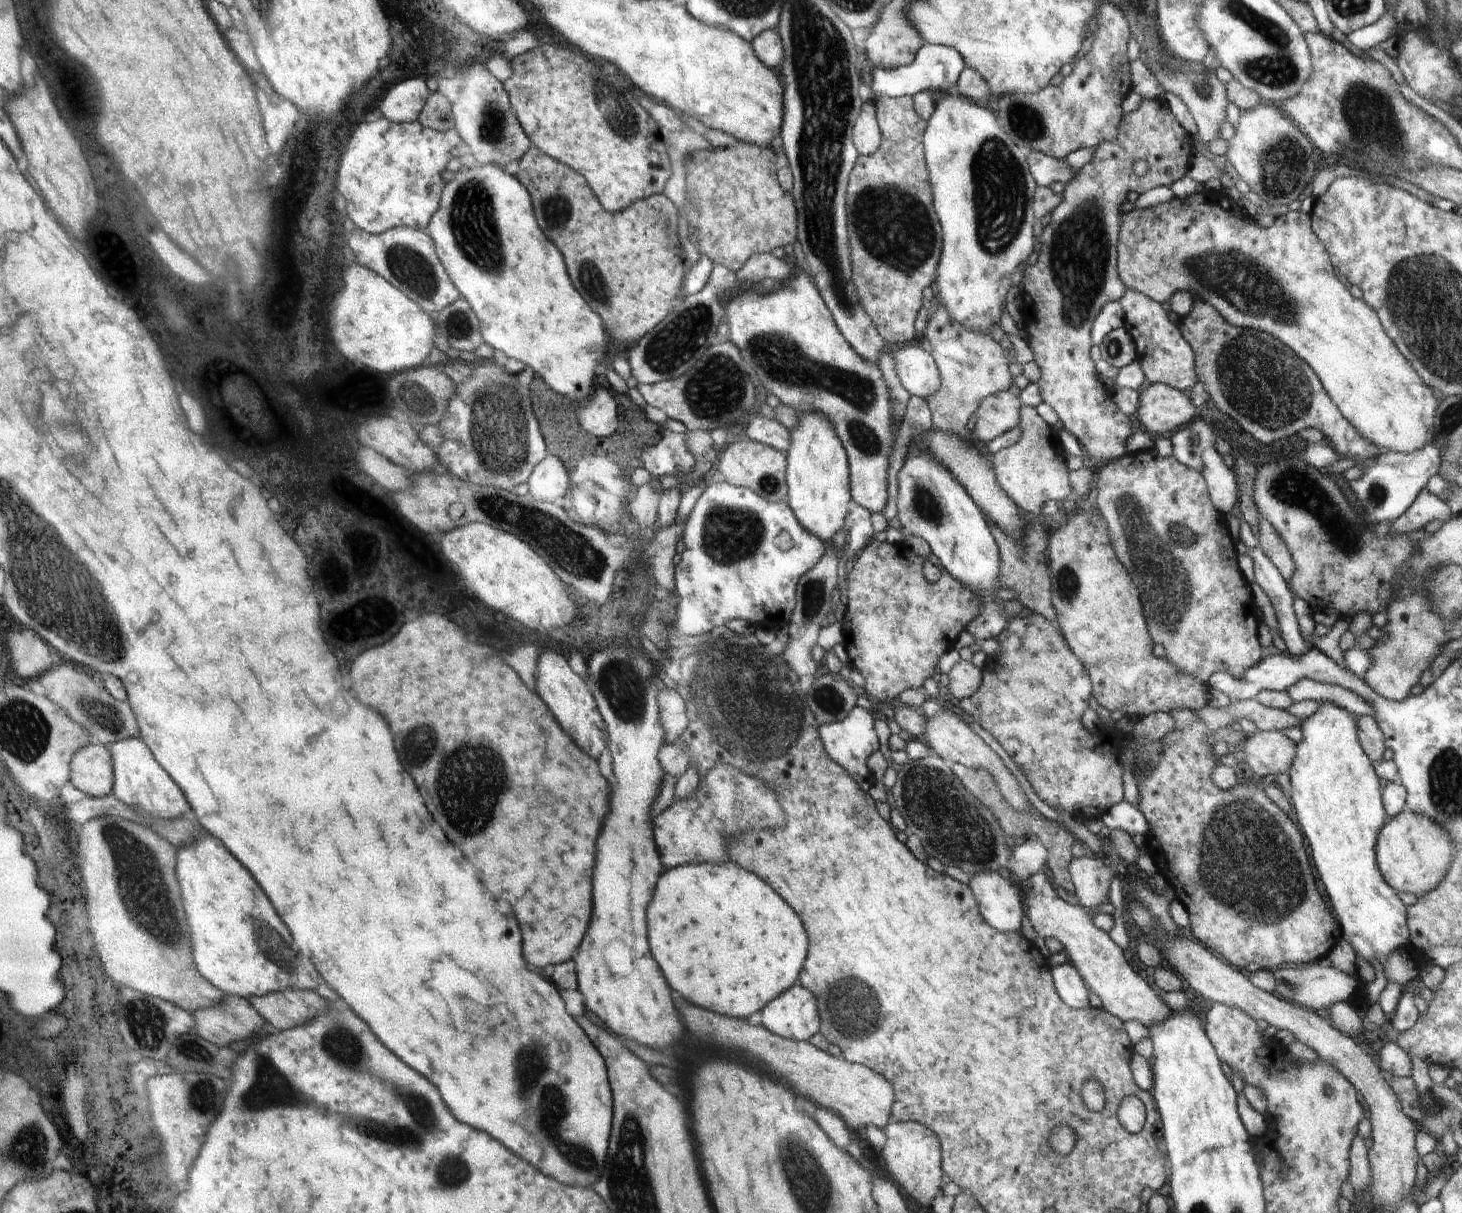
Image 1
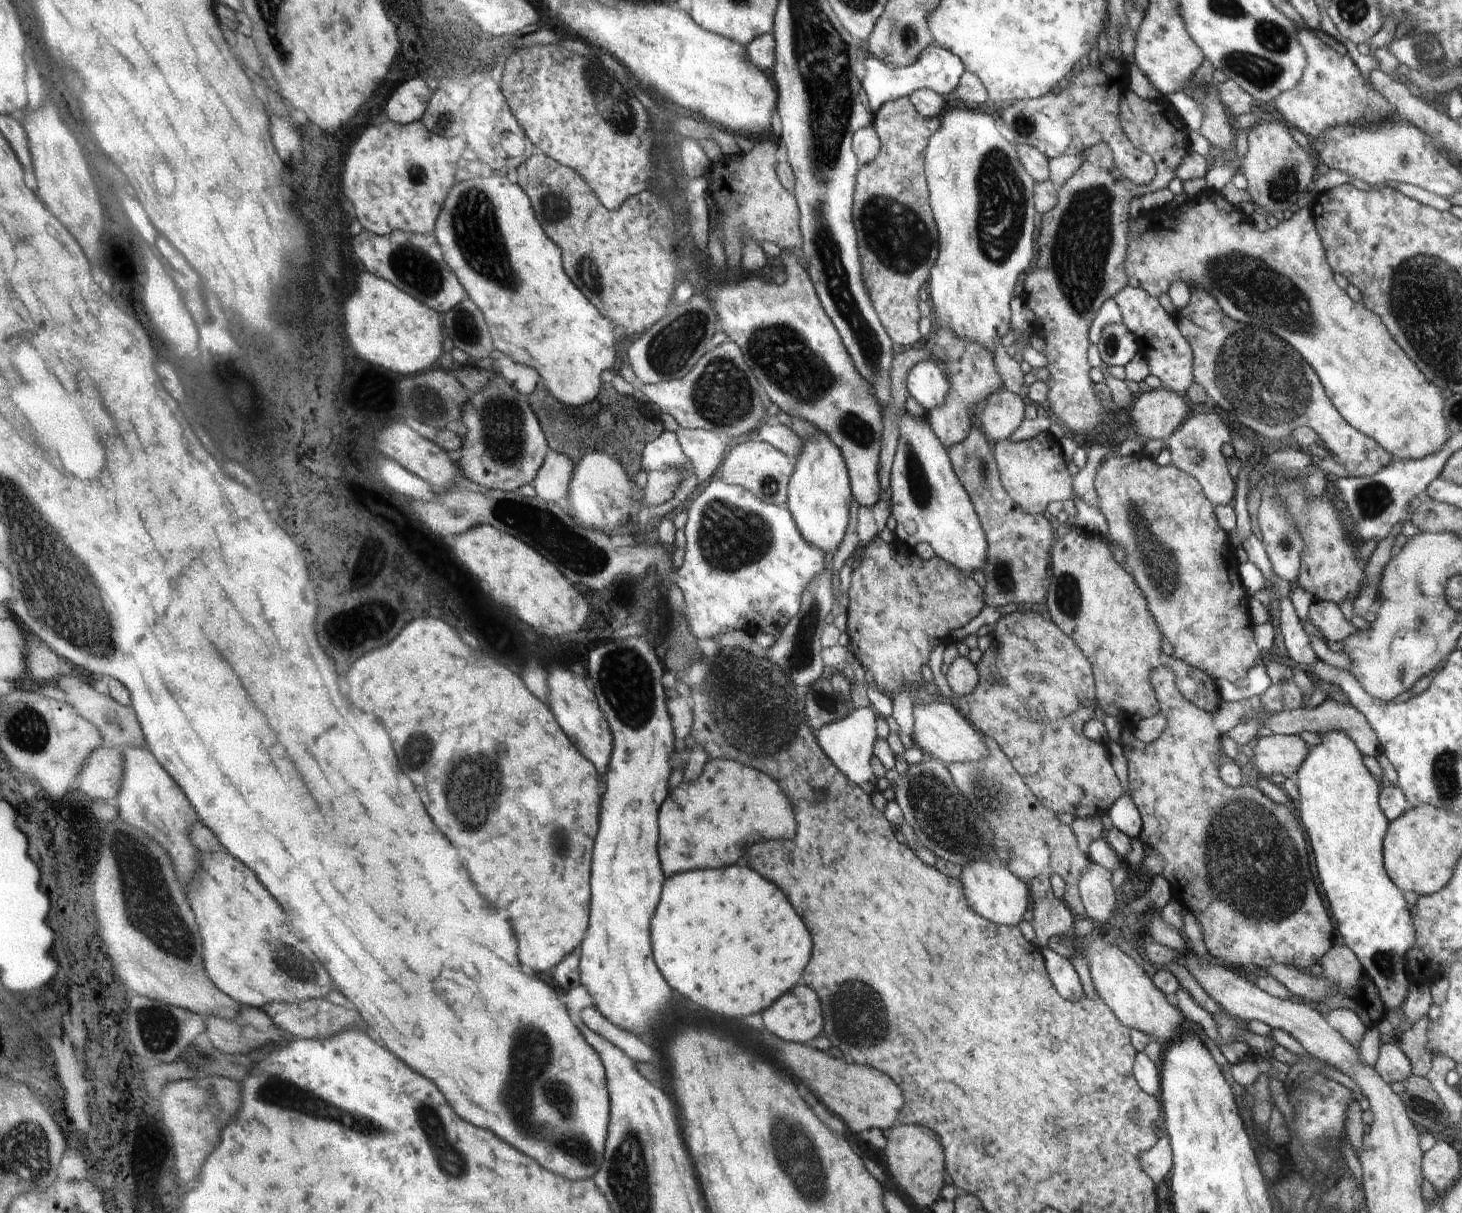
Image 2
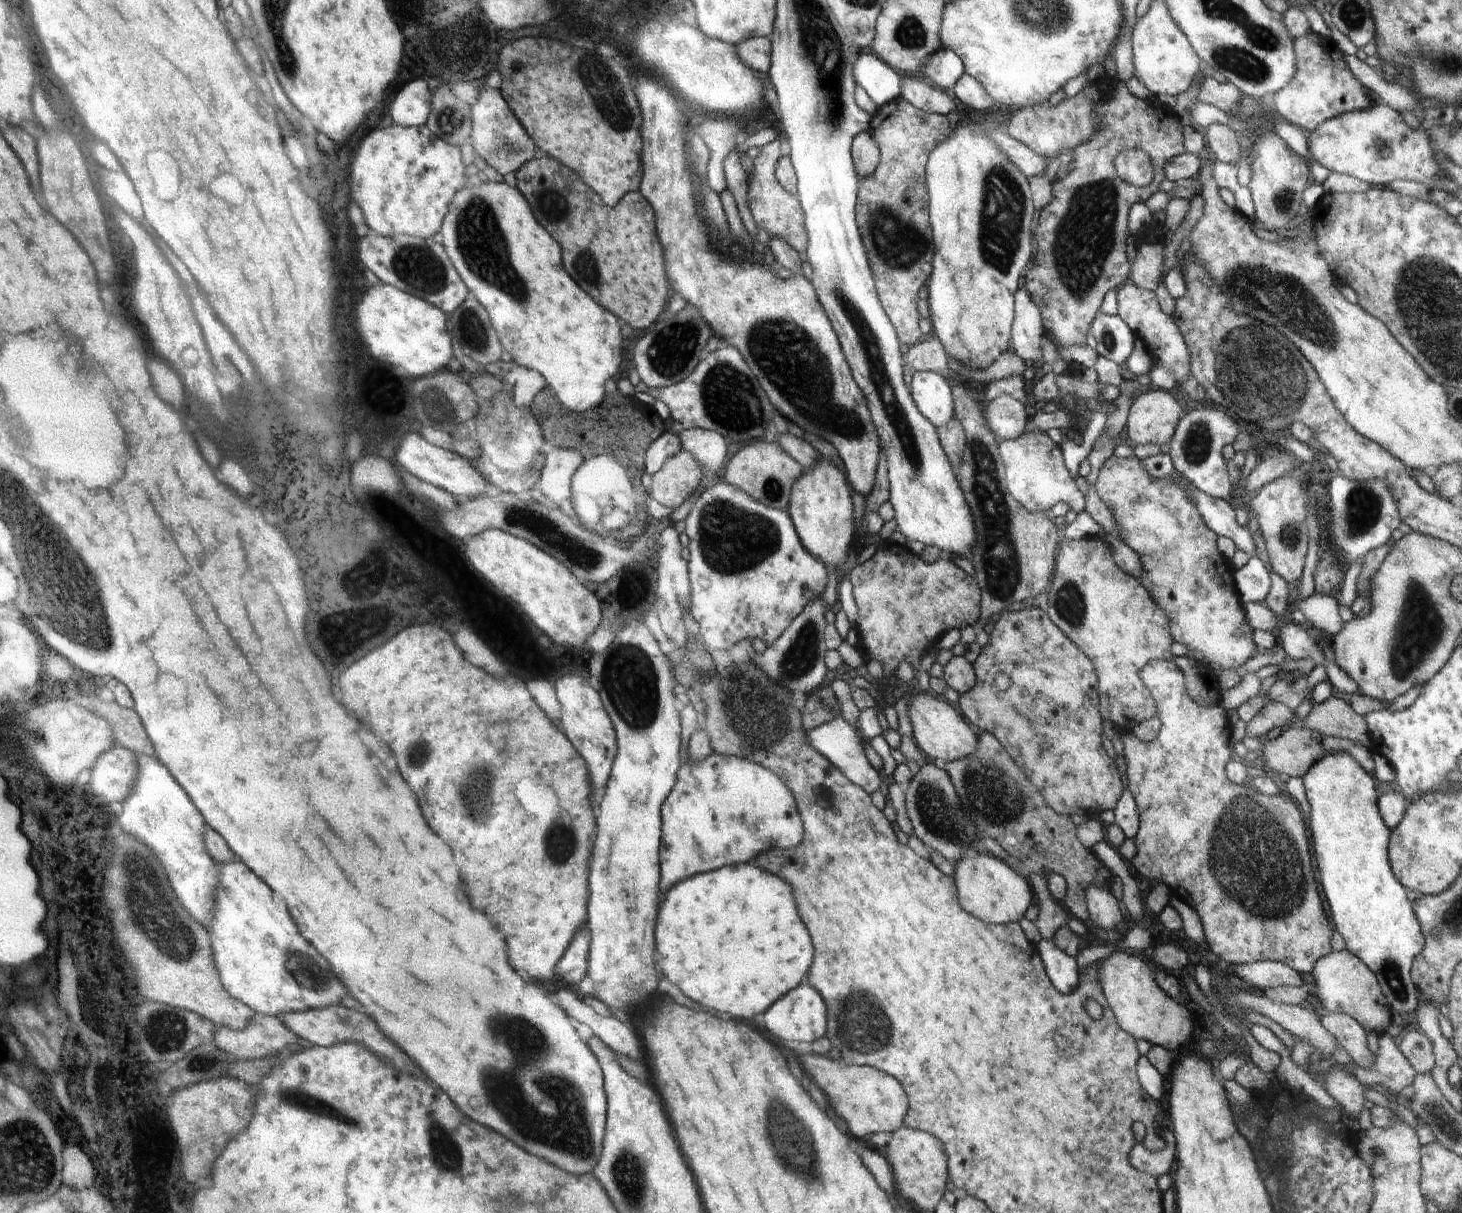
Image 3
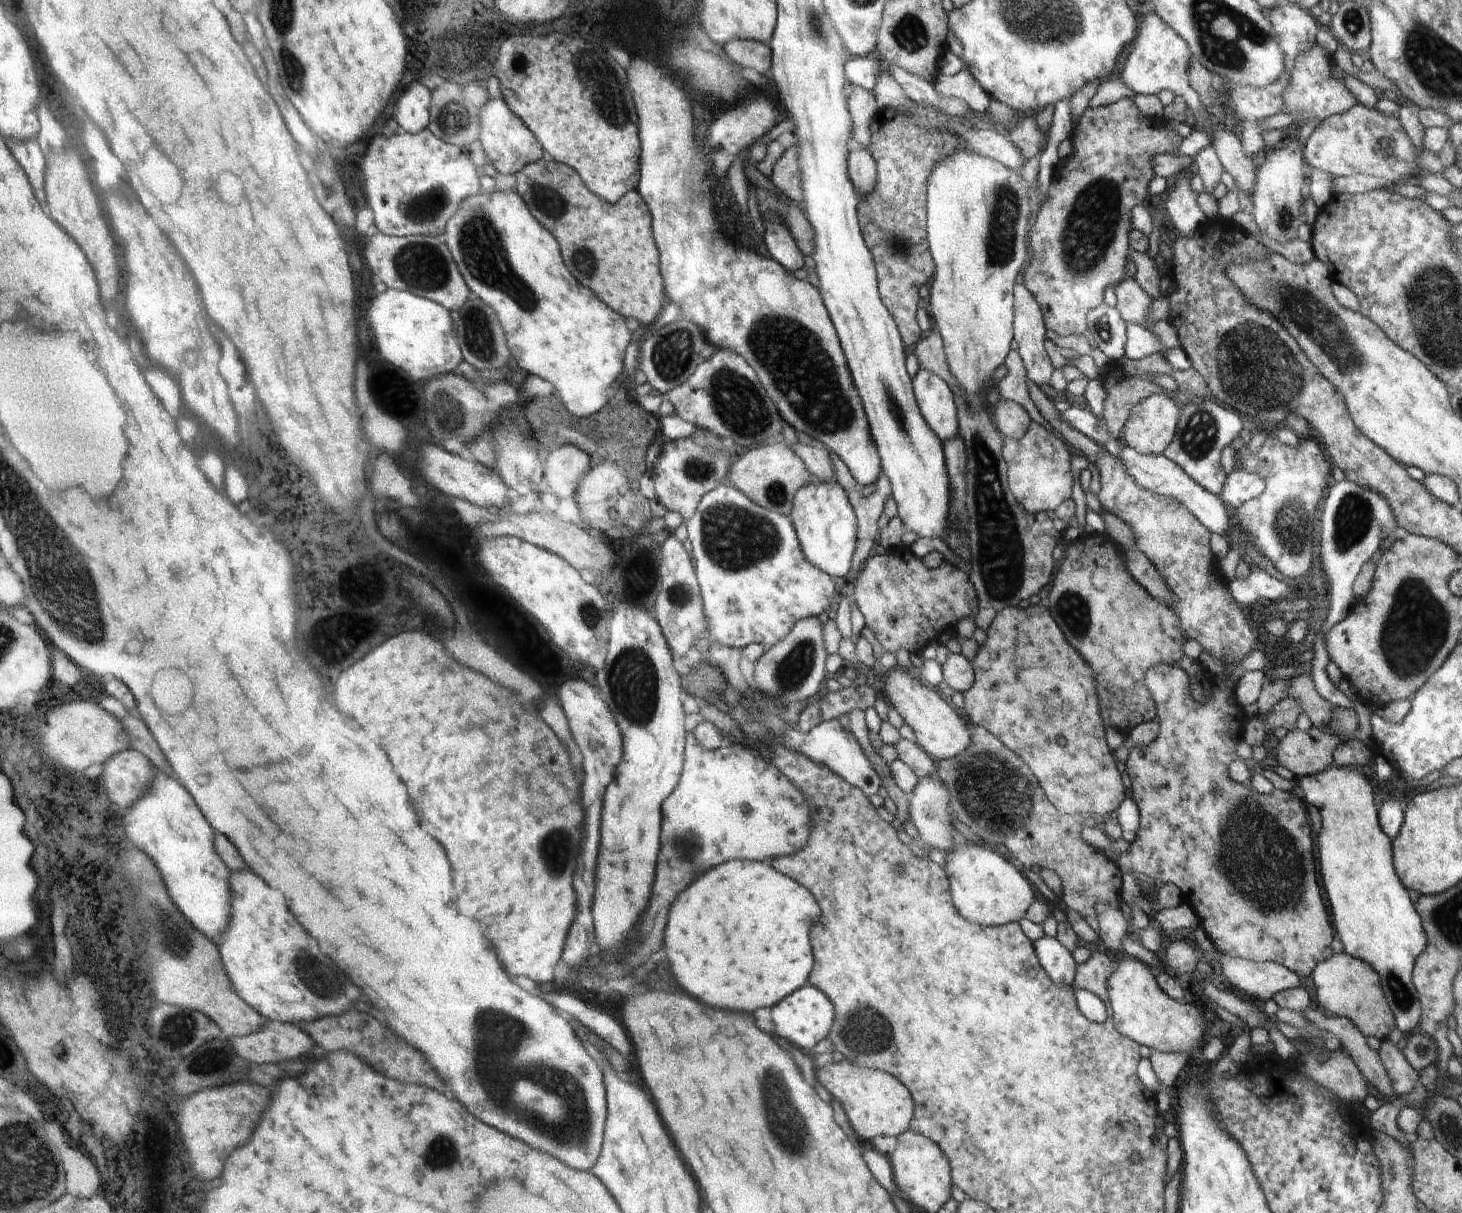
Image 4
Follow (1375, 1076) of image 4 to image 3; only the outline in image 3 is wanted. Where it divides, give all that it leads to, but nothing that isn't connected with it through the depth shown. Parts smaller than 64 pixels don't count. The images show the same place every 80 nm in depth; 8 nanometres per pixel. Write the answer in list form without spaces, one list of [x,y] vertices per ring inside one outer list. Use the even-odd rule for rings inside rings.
[[[1336,1013],[1320,1016],[1322,1024],[1338,1038],[1338,1044],[1352,1057],[1352,1062],[1362,1068],[1372,1068],[1375,1056],[1367,1044],[1367,1033],[1350,1014]]]

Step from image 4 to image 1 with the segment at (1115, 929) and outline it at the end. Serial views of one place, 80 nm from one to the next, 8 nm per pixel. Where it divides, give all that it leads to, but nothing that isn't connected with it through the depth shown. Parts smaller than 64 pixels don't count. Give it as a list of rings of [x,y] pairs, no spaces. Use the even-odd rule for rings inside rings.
[[[1088,855],[1074,857],[1068,870],[1071,876],[1070,888],[1074,890],[1080,905],[1094,910],[1096,914],[1109,909],[1110,884],[1117,874],[1115,865]]]

